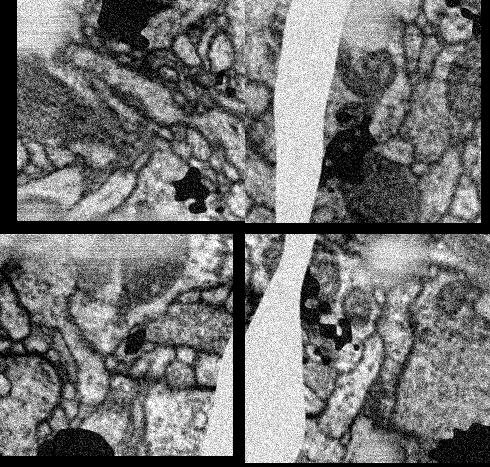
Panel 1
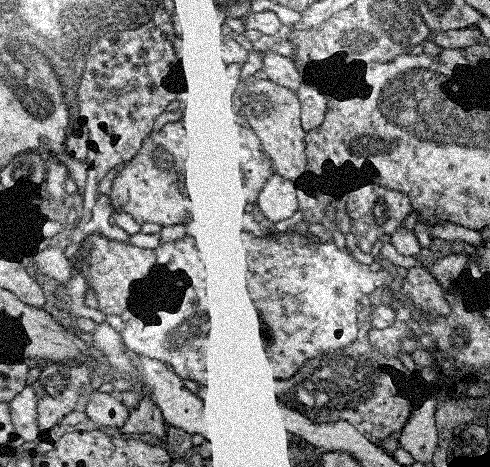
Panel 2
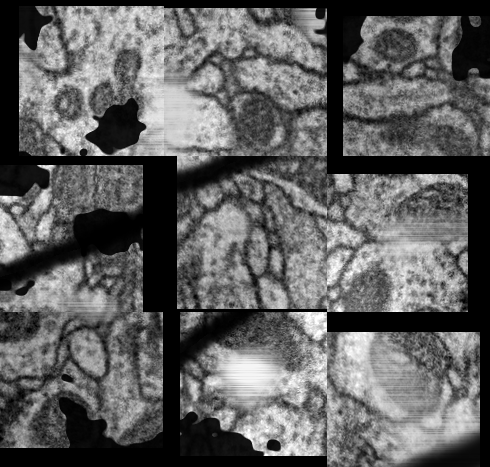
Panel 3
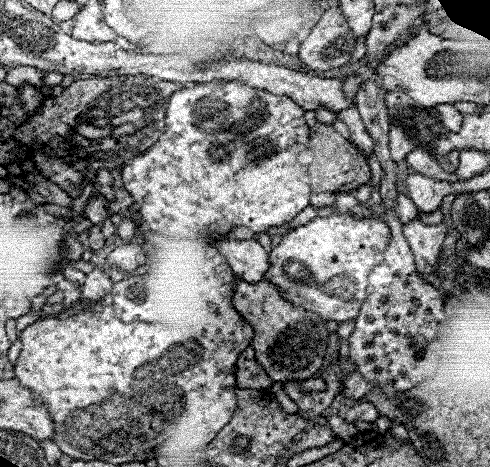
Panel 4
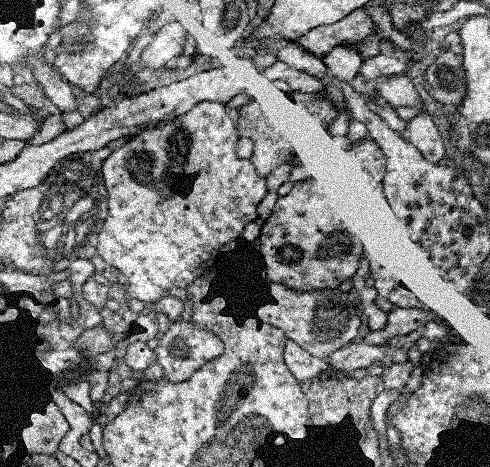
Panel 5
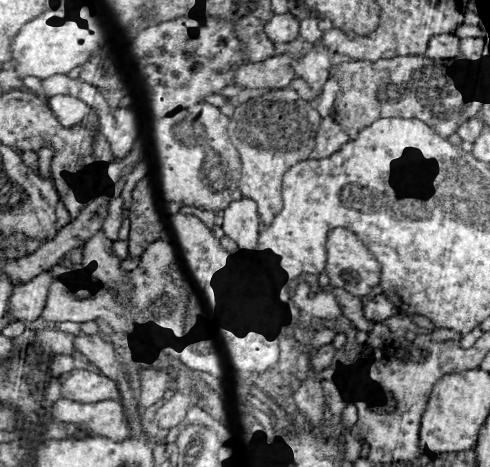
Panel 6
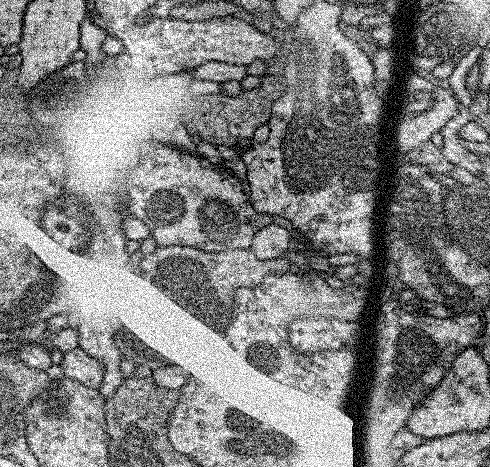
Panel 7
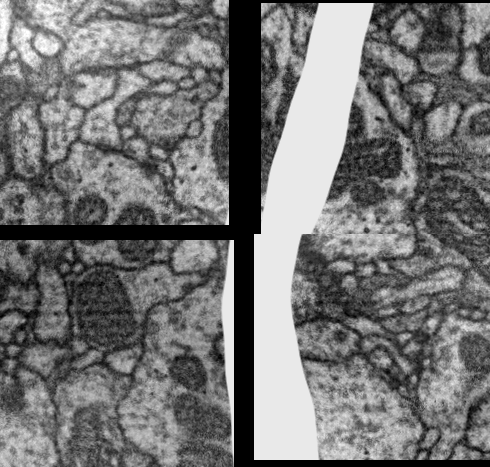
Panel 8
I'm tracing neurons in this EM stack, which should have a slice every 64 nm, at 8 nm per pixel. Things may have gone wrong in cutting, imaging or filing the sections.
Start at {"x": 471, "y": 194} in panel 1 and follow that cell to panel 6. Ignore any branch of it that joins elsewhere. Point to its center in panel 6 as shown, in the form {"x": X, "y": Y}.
{"x": 314, "y": 66}

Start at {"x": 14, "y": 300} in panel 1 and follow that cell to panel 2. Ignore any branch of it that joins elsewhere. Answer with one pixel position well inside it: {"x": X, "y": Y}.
{"x": 102, "y": 407}

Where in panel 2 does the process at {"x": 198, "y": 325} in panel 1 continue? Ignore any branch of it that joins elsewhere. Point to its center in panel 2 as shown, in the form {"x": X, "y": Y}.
{"x": 113, "y": 268}

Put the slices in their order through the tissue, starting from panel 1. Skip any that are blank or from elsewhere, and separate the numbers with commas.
1, 3, 7, 8, 6, 4, 5, 2

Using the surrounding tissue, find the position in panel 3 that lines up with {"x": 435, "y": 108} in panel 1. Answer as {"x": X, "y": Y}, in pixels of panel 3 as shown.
{"x": 401, "y": 191}

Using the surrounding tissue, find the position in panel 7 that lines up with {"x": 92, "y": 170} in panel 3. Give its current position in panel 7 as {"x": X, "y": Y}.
{"x": 486, "y": 221}

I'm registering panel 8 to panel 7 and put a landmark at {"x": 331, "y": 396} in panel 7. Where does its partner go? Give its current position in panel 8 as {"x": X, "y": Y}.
{"x": 320, "y": 406}

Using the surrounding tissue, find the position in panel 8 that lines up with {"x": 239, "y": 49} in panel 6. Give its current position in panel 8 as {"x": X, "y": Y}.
{"x": 27, "y": 289}

